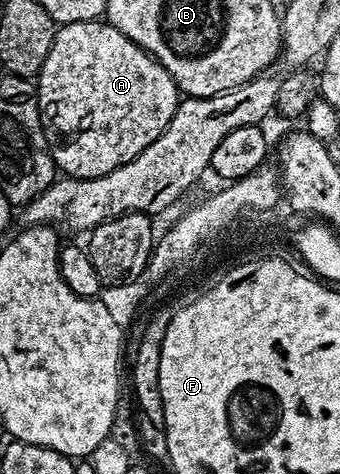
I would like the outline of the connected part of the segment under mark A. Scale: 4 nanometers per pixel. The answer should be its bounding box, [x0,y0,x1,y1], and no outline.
[36,19,180,179]

